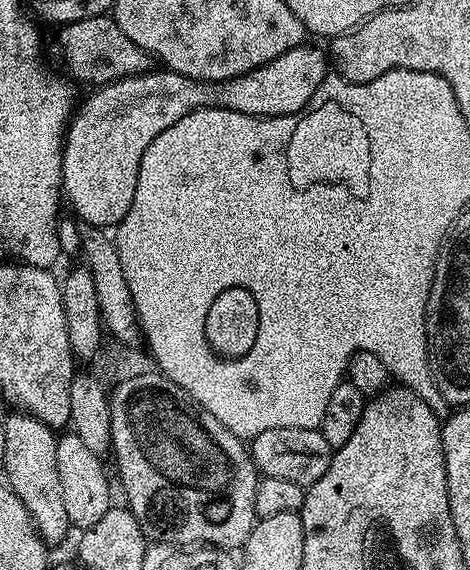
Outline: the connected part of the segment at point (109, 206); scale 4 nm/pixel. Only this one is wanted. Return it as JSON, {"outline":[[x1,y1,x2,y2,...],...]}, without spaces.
{"outline":[[304,42,296,46,293,50,285,50,285,54,281,54,277,58,273,58,273,62,265,62,265,66,257,66,257,70,249,70,245,74,241,74,237,78,229,80,194,80,193,78,185,78,185,74,177,74,170,70,152,70,143,72,140,76,130,76,129,78,121,78,112,84,104,84,96,87,95,92,87,101,80,103,76,107,70,124,67,126,67,135,63,137,63,186,62,195,71,203,71,208,76,217,84,224,91,224,94,228,111,230,118,226,125,218,125,214,129,214,129,206,133,206,133,194,137,190,137,174,141,166,141,158,145,154,145,150,149,146,149,142,153,142,153,138,157,138,157,134,161,134,164,130,169,130,169,126,173,126,173,122,181,122,181,118,185,118,185,114,193,114,193,110,201,110,202,108,224,108,225,110,237,110,237,114,249,114,250,116,288,116,294,112,299,112,307,103,309,98,313,98,313,94,317,94,317,86,321,86,321,82,329,74,329,56,326,51,323,52,319,48,310,48,310,43]]}

